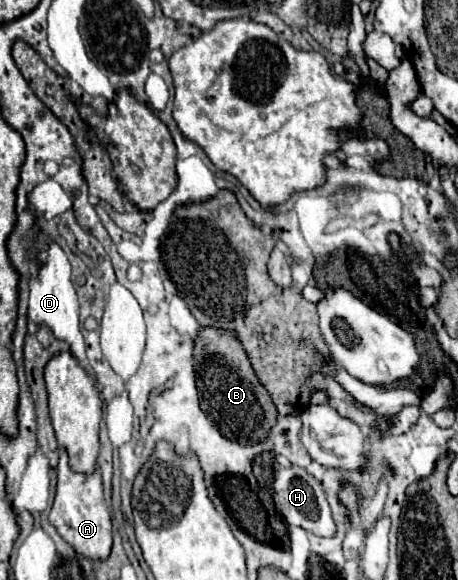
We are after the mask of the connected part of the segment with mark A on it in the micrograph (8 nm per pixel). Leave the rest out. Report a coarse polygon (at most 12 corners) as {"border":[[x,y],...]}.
{"border":[[59,450],[49,522],[89,560],[113,546],[101,472],[81,476]]}

